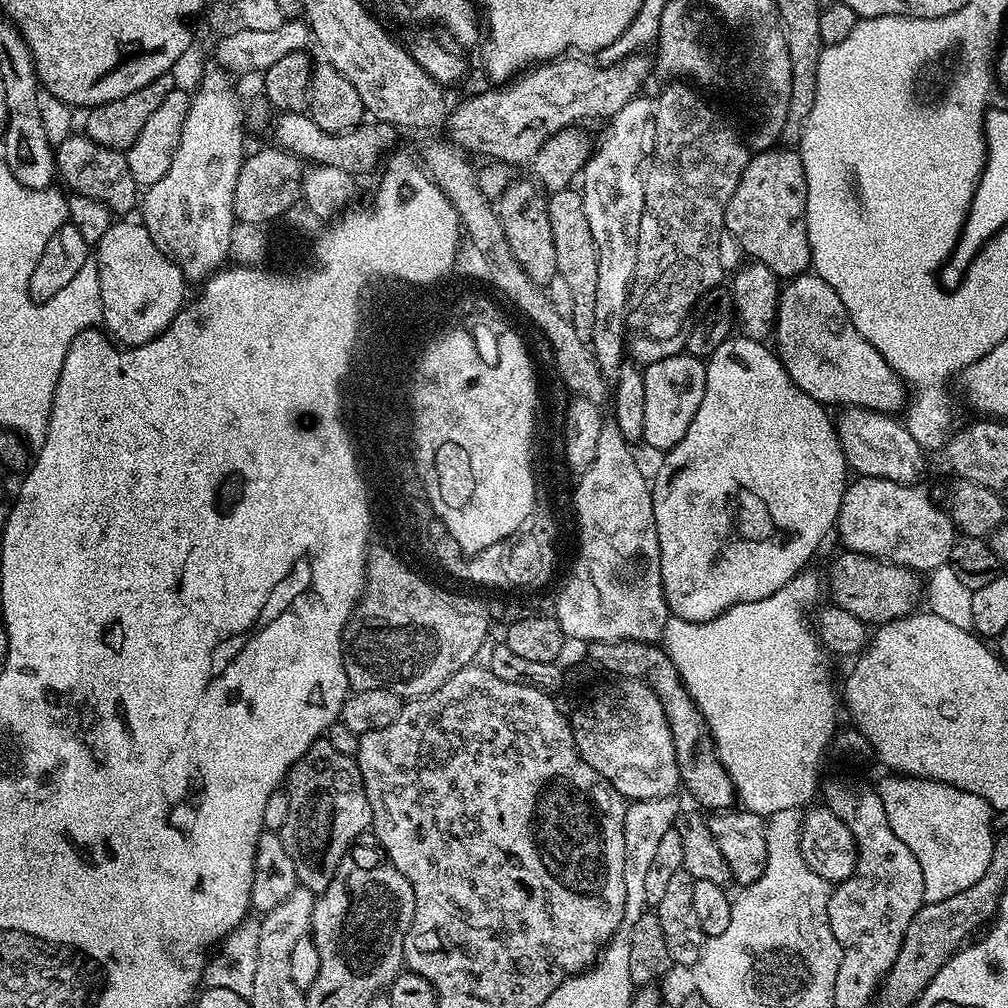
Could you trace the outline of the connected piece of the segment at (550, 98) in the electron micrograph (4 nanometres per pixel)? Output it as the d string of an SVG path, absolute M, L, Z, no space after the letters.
M572 54L537 63L507 84L489 87L489 92L472 96L457 108L455 105L446 121L447 139L469 154L488 156L484 158L492 162L527 165L544 143L562 129L583 125L583 120L596 120L599 116L610 118L626 102L641 95L640 87L654 72L653 57L646 55L624 57L605 68Z

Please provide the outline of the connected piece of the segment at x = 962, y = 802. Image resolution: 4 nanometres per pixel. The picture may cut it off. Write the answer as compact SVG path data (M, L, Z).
M888 774L878 784L878 791L890 830L910 846L910 854L914 854L914 858L918 858L918 866L922 866L922 886L927 903L954 898L954 894L970 890L970 886L986 874L994 843L994 810L978 798L978 794L970 794L937 780L899 774Z

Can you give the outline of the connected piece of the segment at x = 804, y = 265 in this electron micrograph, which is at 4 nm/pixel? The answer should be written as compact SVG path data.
M776 146L771 150L760 150L749 159L742 178L724 208L724 226L727 235L732 235L740 243L745 257L770 266L778 278L803 276L812 268L812 239L808 236L806 222L806 170L799 151L792 146Z

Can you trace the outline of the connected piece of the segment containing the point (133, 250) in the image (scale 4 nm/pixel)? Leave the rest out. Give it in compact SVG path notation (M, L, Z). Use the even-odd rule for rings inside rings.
M113 222L95 245L94 263L102 298L102 324L107 335L121 345L135 346L158 338L185 307L184 271L173 262L171 256L158 250L143 223Z

